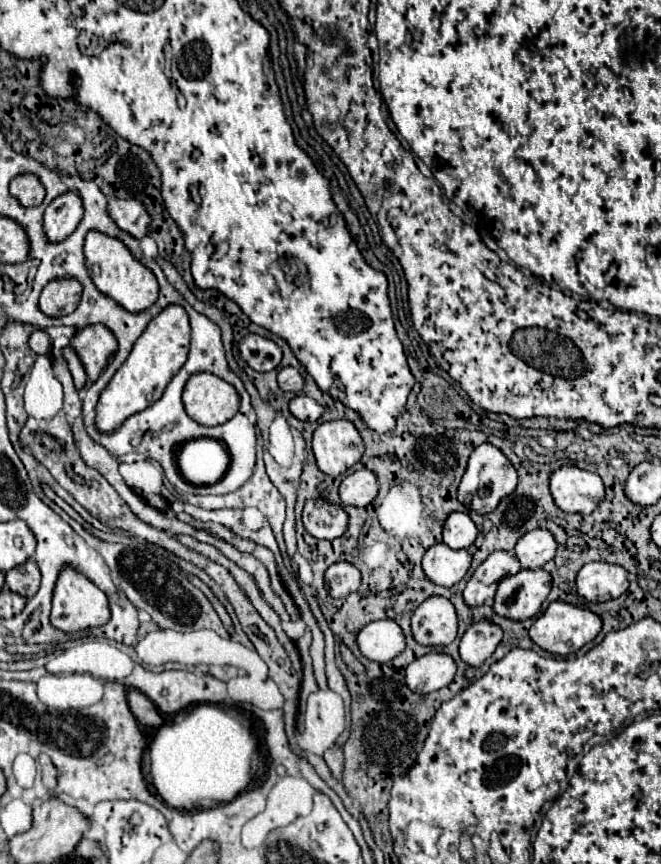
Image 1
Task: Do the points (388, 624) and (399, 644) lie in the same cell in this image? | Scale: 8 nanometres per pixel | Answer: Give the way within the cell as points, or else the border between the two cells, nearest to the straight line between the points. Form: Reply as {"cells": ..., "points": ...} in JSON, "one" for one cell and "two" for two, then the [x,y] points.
{"cells":"one","points":[[392,634]]}

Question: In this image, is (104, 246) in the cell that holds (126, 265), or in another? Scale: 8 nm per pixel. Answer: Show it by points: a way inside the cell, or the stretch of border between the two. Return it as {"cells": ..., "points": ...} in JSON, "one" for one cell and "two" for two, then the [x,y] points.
{"cells":"one","points":[[119,251]]}

